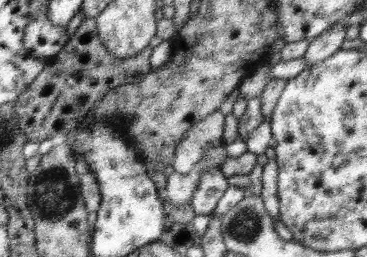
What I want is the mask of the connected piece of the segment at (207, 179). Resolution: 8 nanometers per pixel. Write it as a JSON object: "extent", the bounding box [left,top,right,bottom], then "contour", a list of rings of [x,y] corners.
{"extent":[191,166,229,215],"contour":[[[208,166],[194,189],[191,209],[198,215],[211,215],[222,194],[229,188],[226,176],[218,166]]]}

